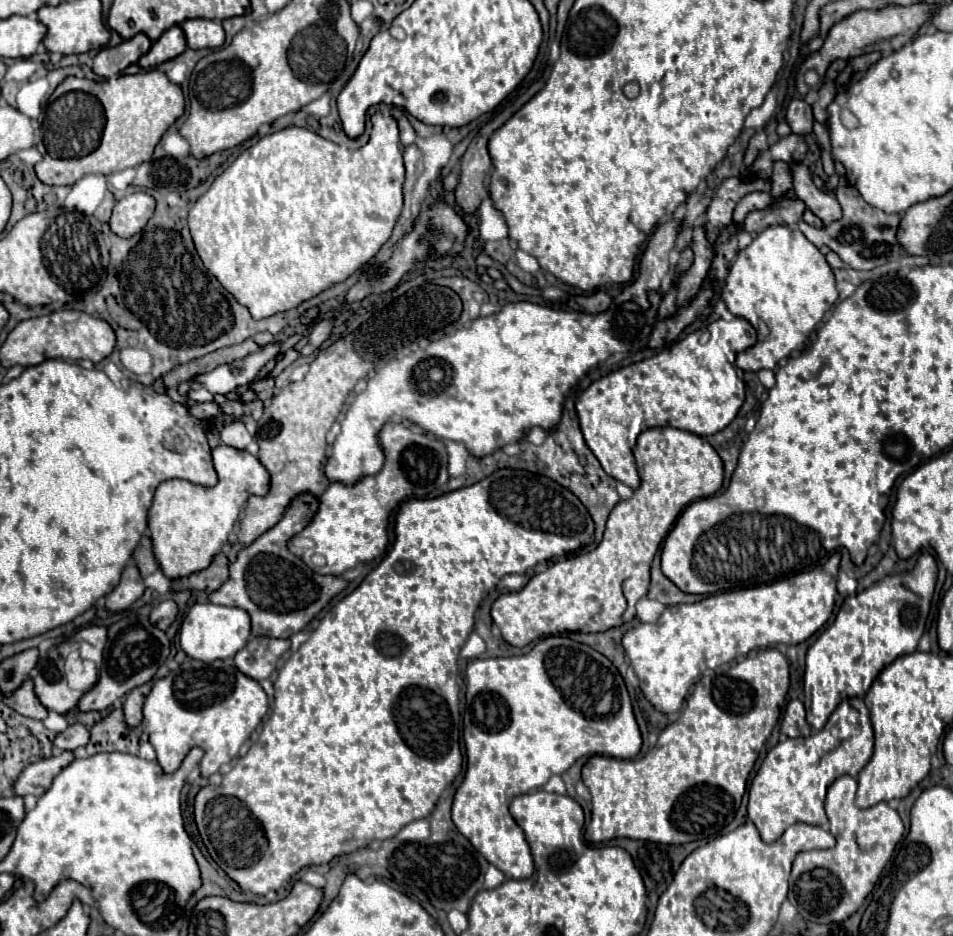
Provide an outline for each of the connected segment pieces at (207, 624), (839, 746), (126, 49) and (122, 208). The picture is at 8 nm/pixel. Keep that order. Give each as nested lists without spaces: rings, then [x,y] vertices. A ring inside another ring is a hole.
[[[203,602],[191,606],[191,610],[187,612],[179,630],[179,644],[189,658],[211,664],[215,660],[233,658],[235,652],[239,652],[247,644],[249,636],[251,636],[251,622],[245,610]]]
[[[861,698],[843,700],[829,716],[823,730],[809,738],[789,738],[769,750],[761,768],[749,784],[749,818],[763,842],[775,842],[795,822],[825,826],[823,810],[827,786],[843,774],[857,776],[873,754],[873,726]]]
[[[135,34],[131,40],[123,40],[119,46],[107,46],[93,58],[93,72],[99,76],[121,74],[127,66],[135,64],[147,50],[151,40],[145,34]]]
[[[133,192],[121,198],[111,216],[111,230],[117,236],[131,238],[143,230],[155,212],[155,198],[147,192]]]

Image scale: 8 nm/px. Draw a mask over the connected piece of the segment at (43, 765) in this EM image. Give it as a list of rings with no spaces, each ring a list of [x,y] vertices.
[[[57,752],[51,758],[39,760],[35,764],[29,764],[23,768],[19,778],[13,784],[13,794],[15,796],[41,796],[49,786],[51,780],[73,760],[73,752]]]

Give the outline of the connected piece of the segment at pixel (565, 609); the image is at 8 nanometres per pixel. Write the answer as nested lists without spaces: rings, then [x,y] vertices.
[[[671,426],[649,428],[639,434],[633,454],[635,454],[639,476],[641,476],[641,486],[633,492],[623,482],[617,482],[617,492],[625,502],[619,502],[611,510],[611,514],[607,518],[605,534],[603,534],[603,540],[599,542],[599,546],[595,546],[587,554],[569,556],[565,560],[551,564],[545,572],[535,574],[525,584],[523,590],[501,594],[493,602],[491,618],[497,624],[497,628],[501,630],[501,636],[505,638],[505,642],[509,642],[511,646],[521,648],[521,646],[529,644],[531,640],[537,640],[541,636],[551,636],[551,634],[605,632],[609,628],[621,626],[621,614],[625,612],[621,584],[625,580],[625,572],[633,564],[651,566],[651,560],[653,560],[655,552],[659,550],[659,544],[663,542],[667,532],[673,528],[673,524],[675,524],[677,516],[681,514],[681,510],[685,508],[685,504],[691,504],[699,498],[707,498],[707,496],[715,494],[723,484],[723,462],[721,462],[719,454],[707,440],[703,440],[697,434],[677,430]]]

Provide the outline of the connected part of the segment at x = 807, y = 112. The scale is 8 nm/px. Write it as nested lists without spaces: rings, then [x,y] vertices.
[[[793,98],[791,104],[787,106],[787,122],[795,134],[809,136],[809,132],[813,130],[811,106],[801,98]]]

